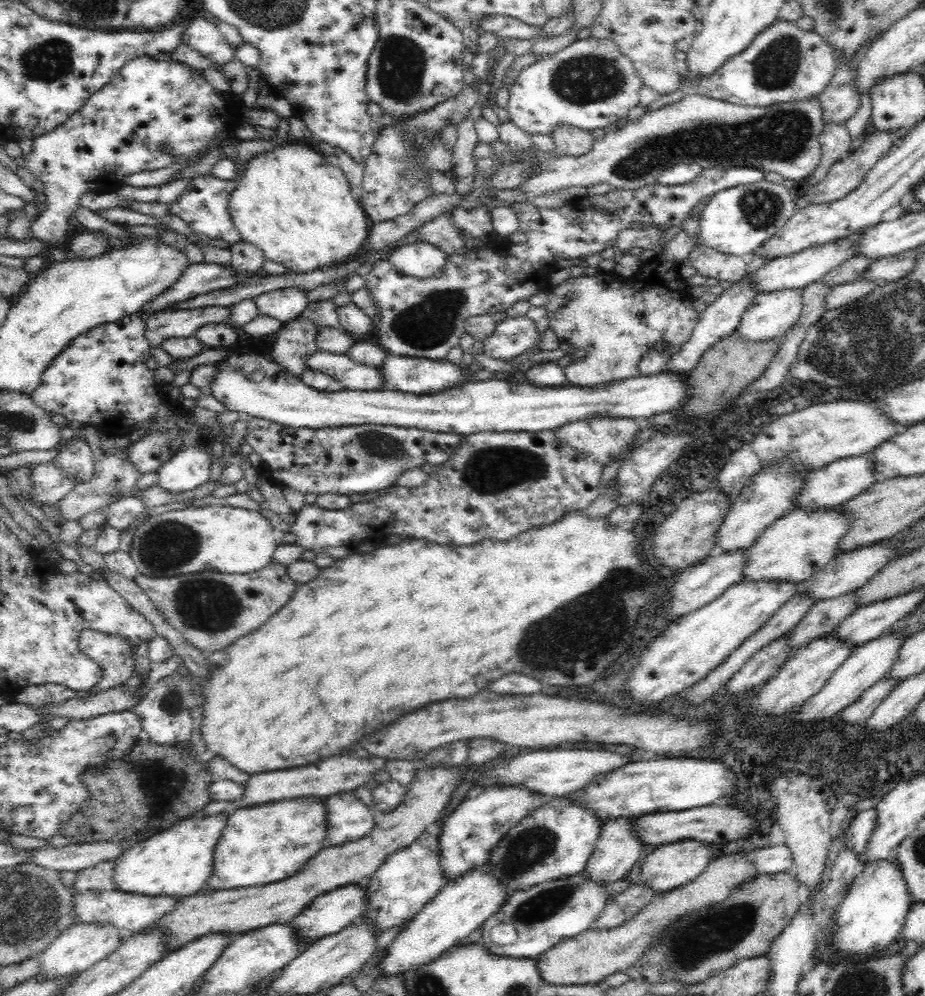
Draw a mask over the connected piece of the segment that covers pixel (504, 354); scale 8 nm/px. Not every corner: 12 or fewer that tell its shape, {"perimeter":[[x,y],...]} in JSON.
{"perimeter":[[507,317],[485,340],[492,358],[510,361],[532,349],[536,322]]}

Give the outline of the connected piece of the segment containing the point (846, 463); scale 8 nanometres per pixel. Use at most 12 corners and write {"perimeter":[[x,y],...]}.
{"perimeter":[[872,453],[812,471],[796,507],[830,508],[880,478]]}

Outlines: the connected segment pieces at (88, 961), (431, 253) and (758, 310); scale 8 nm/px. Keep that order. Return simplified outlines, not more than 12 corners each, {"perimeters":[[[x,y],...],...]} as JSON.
{"perimeters":[[[102,922],[75,923],[38,957],[40,975],[78,975],[127,938]],[[420,240],[388,259],[402,274],[442,276],[448,255]],[[803,289],[760,292],[736,328],[748,341],[784,336]]]}

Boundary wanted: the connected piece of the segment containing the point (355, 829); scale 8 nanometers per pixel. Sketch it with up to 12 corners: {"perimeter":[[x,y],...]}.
{"perimeter":[[351,791],[327,796],[324,846],[360,840],[375,826]]}

